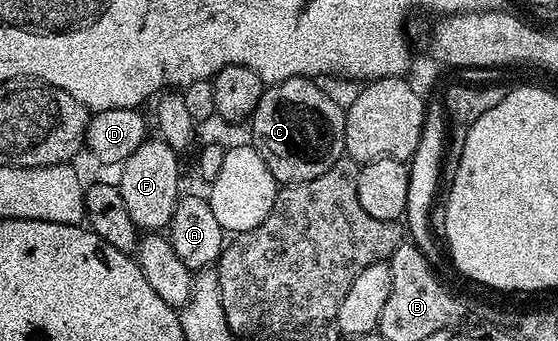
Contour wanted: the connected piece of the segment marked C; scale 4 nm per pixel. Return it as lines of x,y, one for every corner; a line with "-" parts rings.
293,77
267,84
260,95
260,103
256,103
254,112
248,118
249,144
253,145
256,151
260,151
260,159
268,163
268,171
272,171
279,186
316,179
316,175
324,175
324,171
328,171
328,167
332,167
332,163
336,163
336,159
345,154
346,110
341,104
338,106
318,84
317,80
308,77

